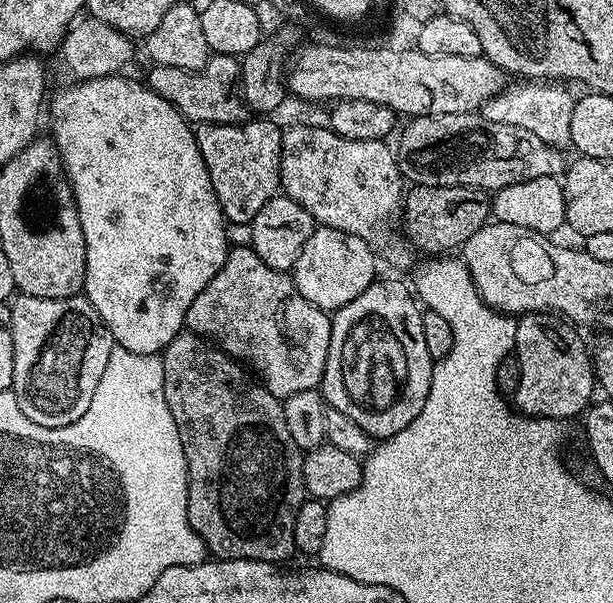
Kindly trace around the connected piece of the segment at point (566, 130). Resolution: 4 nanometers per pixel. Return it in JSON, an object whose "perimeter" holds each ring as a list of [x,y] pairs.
{"perimeter":[[[526,80],[522,86],[507,85],[492,100],[488,100],[481,108],[485,118],[491,118],[496,124],[512,124],[516,128],[528,128],[528,132],[540,136],[544,144],[566,148],[570,146],[572,132],[572,108],[576,101],[562,84],[543,84],[538,80]]]}

